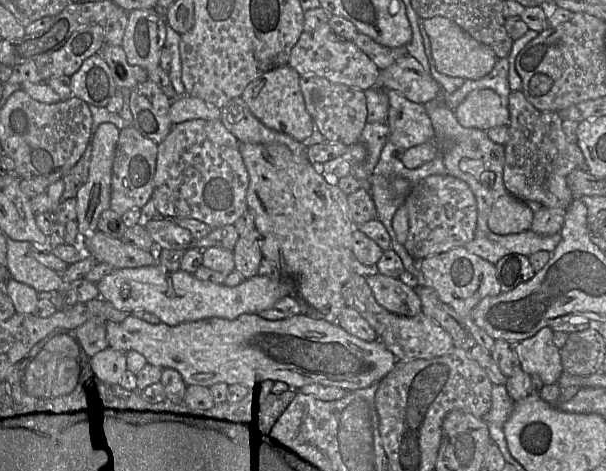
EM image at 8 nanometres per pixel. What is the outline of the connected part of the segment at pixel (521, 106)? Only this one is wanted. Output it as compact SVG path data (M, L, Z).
M521 91L511 92L508 102L510 139L504 145L504 186L512 196L522 201L536 201L545 208L566 209L574 197L567 185L567 176L576 169L551 140L542 115Z

